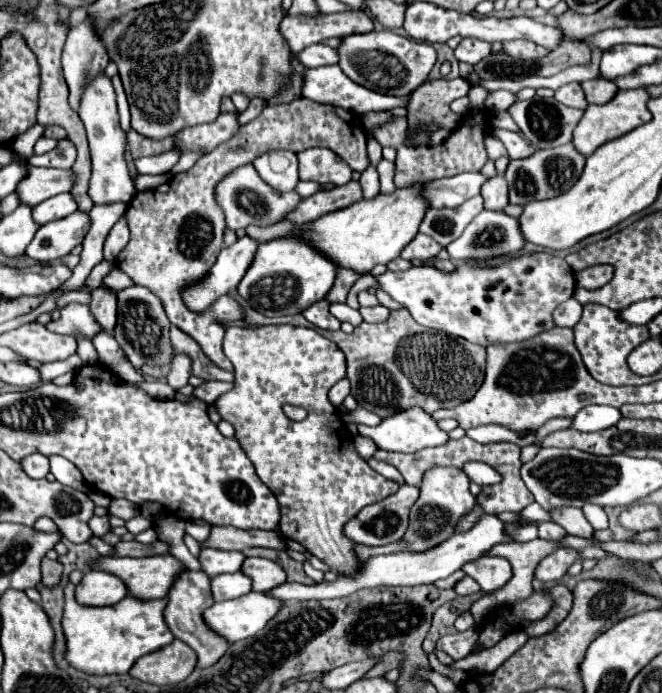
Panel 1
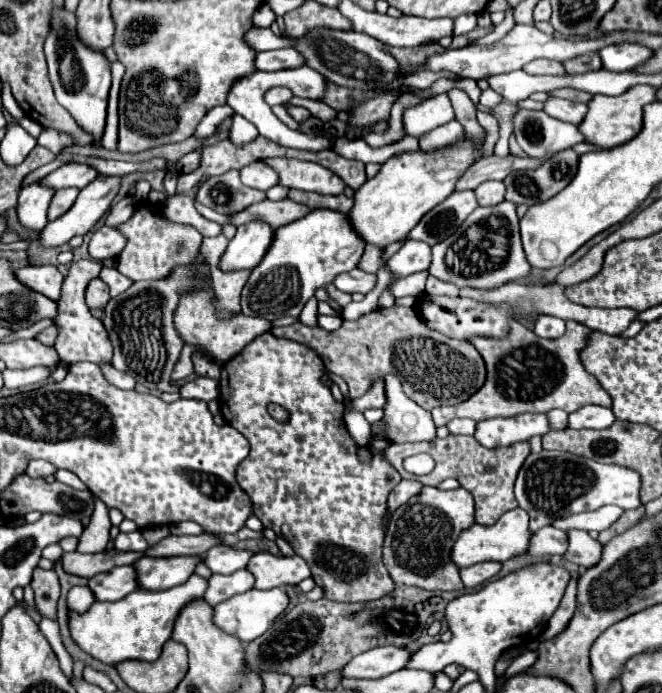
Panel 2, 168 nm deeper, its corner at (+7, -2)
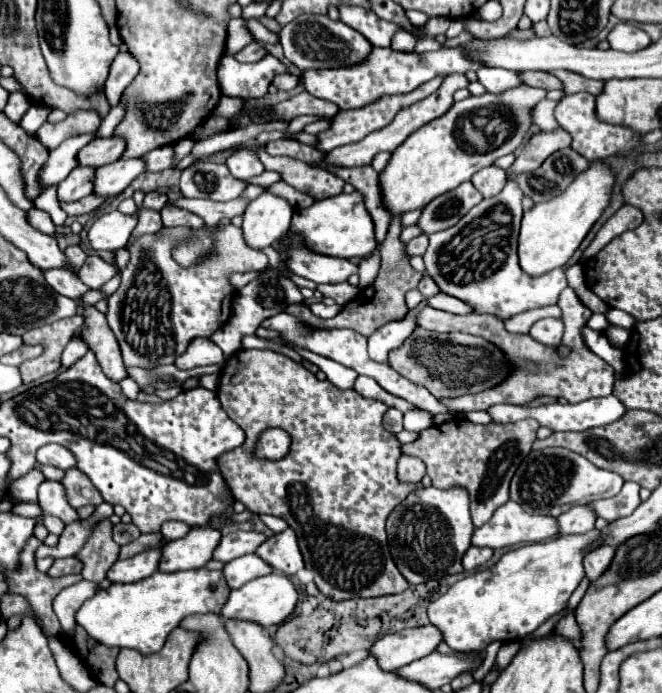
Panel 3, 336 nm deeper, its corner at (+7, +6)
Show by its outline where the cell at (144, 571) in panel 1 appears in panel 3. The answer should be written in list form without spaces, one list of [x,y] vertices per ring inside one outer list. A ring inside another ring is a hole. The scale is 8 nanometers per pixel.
[[[195,526],[187,536],[169,542],[163,548],[163,558],[159,564],[161,572],[177,572],[177,570],[193,570],[205,566],[213,550],[221,540],[221,532],[211,526]]]

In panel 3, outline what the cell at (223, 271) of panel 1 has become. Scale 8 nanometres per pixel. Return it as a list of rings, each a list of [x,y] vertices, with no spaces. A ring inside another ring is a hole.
[[[269,190],[263,192],[245,208],[241,226],[245,242],[255,250],[271,246],[281,234],[289,230],[291,216],[293,208],[285,198],[271,194]]]

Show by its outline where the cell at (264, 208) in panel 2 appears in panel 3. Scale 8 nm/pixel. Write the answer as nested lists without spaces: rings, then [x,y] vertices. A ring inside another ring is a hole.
[[[179,198],[171,202],[177,208],[189,210],[193,214],[197,214],[207,226],[217,224],[221,218],[233,218],[237,214],[243,214],[249,200],[237,198],[237,200],[229,200],[229,202],[213,202],[213,200],[187,200],[187,198]]]

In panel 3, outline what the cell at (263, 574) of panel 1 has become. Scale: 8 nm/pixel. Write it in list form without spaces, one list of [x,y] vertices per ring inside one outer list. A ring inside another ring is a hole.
[[[287,528],[281,534],[273,534],[271,538],[267,538],[267,542],[263,542],[257,548],[257,554],[267,564],[271,564],[277,572],[283,572],[287,576],[303,568],[303,556],[299,552],[299,544],[293,528]]]

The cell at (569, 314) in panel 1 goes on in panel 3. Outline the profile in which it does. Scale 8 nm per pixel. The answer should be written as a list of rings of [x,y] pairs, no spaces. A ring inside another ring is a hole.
[[[545,318],[539,320],[537,324],[533,324],[529,336],[533,336],[533,340],[557,348],[561,344],[561,336],[563,336],[563,322],[561,320],[553,320],[553,318]]]

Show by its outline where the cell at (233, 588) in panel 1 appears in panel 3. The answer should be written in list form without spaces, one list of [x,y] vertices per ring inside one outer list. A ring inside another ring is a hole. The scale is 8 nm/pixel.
[[[245,554],[241,558],[235,558],[233,562],[225,564],[225,568],[223,568],[229,588],[241,588],[249,580],[255,580],[269,572],[273,572],[273,568],[269,564],[265,564],[265,560],[259,558],[257,554]]]

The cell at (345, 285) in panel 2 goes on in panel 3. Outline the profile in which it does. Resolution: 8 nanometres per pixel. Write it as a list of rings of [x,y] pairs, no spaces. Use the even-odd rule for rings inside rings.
[[[283,234],[275,244],[275,250],[283,250],[287,268],[303,276],[307,280],[313,280],[315,284],[337,284],[345,282],[351,274],[357,274],[359,268],[351,264],[349,260],[325,256],[319,252],[313,252],[301,236],[297,234]]]

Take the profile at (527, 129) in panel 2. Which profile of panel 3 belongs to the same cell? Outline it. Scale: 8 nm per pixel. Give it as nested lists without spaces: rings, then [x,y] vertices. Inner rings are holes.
[[[563,128],[557,132],[535,134],[523,146],[513,166],[507,170],[507,184],[497,196],[479,202],[455,226],[429,236],[429,248],[423,254],[425,272],[435,280],[435,284],[439,286],[443,294],[463,300],[465,304],[471,306],[475,314],[493,314],[503,322],[515,314],[557,304],[561,290],[567,286],[565,270],[557,268],[541,278],[531,278],[531,276],[525,276],[525,272],[521,272],[521,266],[517,264],[517,236],[519,236],[519,224],[523,216],[523,208],[521,208],[523,192],[519,184],[515,182],[515,176],[537,170],[547,156],[567,146],[569,146],[569,134]],[[495,206],[503,206],[505,212],[511,214],[509,234],[491,234],[491,228],[487,228],[491,226],[487,216]]]

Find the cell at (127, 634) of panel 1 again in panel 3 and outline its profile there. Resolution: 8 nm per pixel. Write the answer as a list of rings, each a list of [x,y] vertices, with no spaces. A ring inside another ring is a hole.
[[[197,568],[197,570],[185,570],[185,572],[155,572],[153,576],[133,582],[133,584],[111,584],[107,590],[97,592],[93,598],[85,600],[83,606],[77,610],[77,624],[87,630],[91,638],[105,646],[119,646],[119,648],[135,648],[143,654],[153,654],[159,652],[171,634],[173,628],[181,624],[185,616],[191,614],[207,614],[215,612],[221,614],[221,608],[225,600],[229,598],[231,588],[227,586],[223,572],[221,570],[207,570],[207,568]]]

